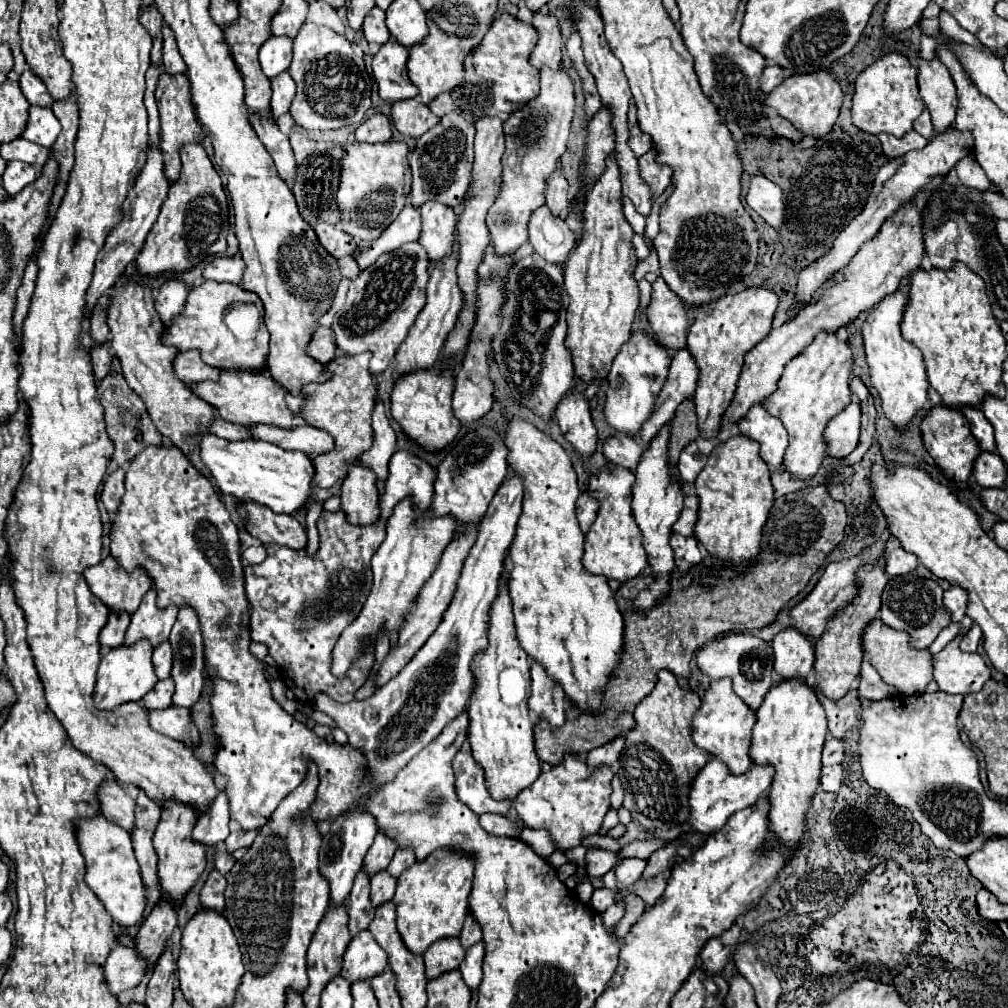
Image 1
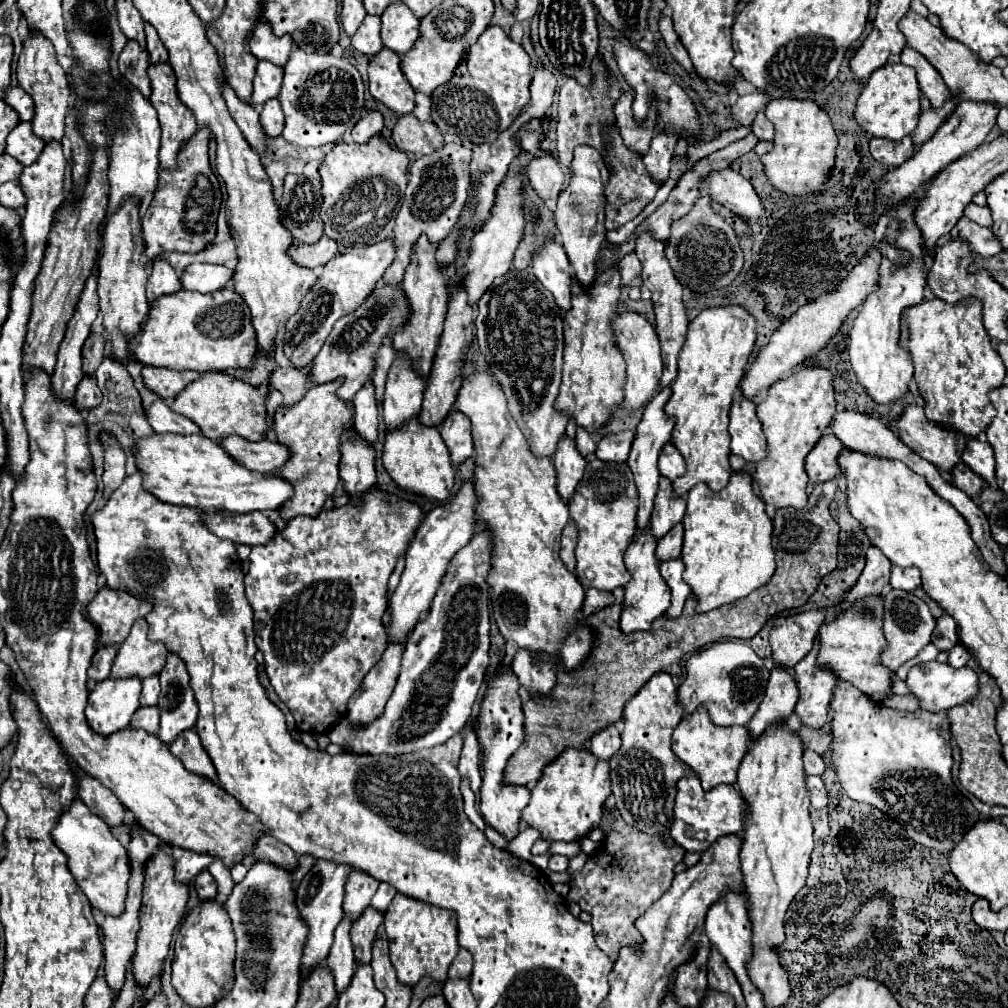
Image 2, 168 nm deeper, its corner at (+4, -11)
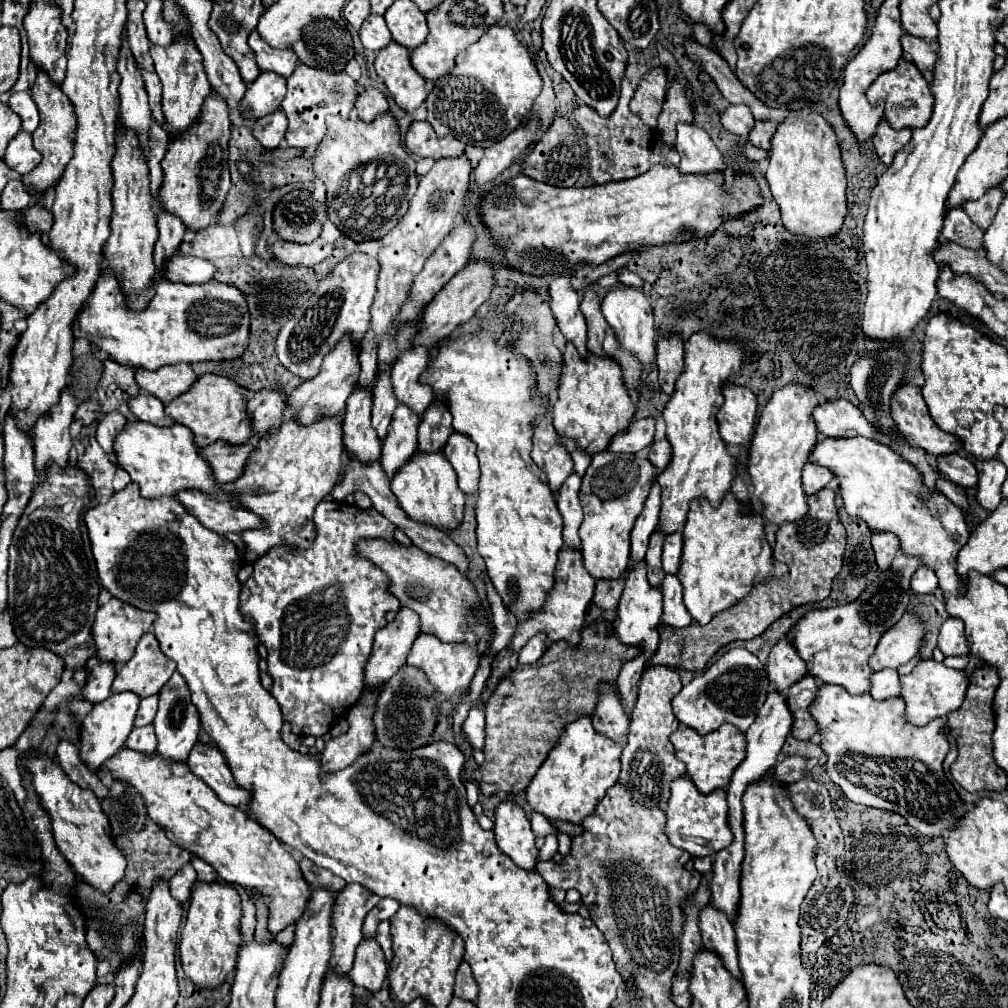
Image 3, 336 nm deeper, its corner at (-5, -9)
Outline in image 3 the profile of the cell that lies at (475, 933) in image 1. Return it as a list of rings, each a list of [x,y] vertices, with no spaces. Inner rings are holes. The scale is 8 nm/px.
[[[461,962],[457,968],[457,978],[455,978],[455,996],[465,998],[465,1000],[473,1000],[477,998],[477,984],[471,976],[471,968],[469,964]]]

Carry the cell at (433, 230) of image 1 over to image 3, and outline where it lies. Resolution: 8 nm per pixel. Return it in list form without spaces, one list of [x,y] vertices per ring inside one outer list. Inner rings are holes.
[[[413,346],[401,352],[391,372],[397,400],[413,408],[419,416],[435,400],[433,388],[429,388],[429,384],[421,384],[421,372],[425,372],[425,368],[429,366],[429,358],[433,358],[433,352],[435,348]]]

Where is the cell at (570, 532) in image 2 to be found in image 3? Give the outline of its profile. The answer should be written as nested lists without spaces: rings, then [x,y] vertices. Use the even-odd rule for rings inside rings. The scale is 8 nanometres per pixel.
[[[563,546],[559,552],[559,562],[557,562],[557,570],[555,570],[555,588],[549,592],[549,598],[543,606],[543,614],[537,612],[529,620],[521,620],[517,624],[517,632],[511,642],[513,652],[519,652],[519,648],[537,632],[545,632],[551,642],[567,640],[571,644],[577,644],[579,630],[585,622],[583,620],[585,610],[593,600],[593,588],[595,588],[595,578],[589,576],[589,572],[585,572],[581,552],[575,548],[569,548],[569,546]]]

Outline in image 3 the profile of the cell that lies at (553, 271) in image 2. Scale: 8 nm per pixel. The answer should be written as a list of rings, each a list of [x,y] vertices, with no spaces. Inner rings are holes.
[[[571,274],[555,276],[549,282],[549,296],[551,296],[551,310],[557,318],[557,324],[567,340],[571,340],[579,354],[587,354],[587,322],[583,312],[579,310],[579,294],[571,288]]]

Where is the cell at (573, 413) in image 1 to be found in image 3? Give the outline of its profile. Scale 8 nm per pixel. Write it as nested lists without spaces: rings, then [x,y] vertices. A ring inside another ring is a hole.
[[[571,472],[565,480],[565,484],[559,488],[557,494],[557,508],[563,516],[565,528],[563,528],[563,536],[565,536],[565,544],[573,546],[573,548],[581,548],[581,540],[579,540],[579,526],[583,520],[583,512],[579,506],[579,486],[581,486],[581,476],[577,472]]]

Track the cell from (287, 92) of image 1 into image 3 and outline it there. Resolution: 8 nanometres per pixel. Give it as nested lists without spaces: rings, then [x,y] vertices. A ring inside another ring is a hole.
[[[281,108],[277,112],[271,112],[271,116],[263,116],[261,120],[255,120],[251,124],[255,138],[265,146],[265,148],[279,148],[283,144],[283,136],[287,132],[287,120]]]

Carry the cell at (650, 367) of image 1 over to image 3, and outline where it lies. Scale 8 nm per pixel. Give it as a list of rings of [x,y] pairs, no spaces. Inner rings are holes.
[[[619,288],[609,292],[603,298],[601,304],[603,316],[609,322],[609,326],[613,328],[613,332],[617,332],[617,340],[621,344],[621,348],[625,348],[627,352],[631,352],[641,366],[645,366],[645,370],[651,370],[651,362],[655,360],[657,348],[655,348],[655,322],[653,322],[653,308],[649,304],[649,298],[641,292],[641,290],[631,290],[631,288]]]

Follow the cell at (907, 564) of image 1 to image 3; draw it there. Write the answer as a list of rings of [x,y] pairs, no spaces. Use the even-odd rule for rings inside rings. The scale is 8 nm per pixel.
[[[919,566],[911,580],[911,590],[917,594],[933,594],[937,590],[937,576],[931,568]]]

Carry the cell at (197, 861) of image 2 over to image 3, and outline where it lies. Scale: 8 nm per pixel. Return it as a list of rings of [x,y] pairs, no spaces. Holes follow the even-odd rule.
[[[185,864],[171,880],[169,880],[169,888],[173,898],[177,898],[179,902],[187,902],[191,896],[191,888],[197,882],[197,872],[193,870],[191,864]]]

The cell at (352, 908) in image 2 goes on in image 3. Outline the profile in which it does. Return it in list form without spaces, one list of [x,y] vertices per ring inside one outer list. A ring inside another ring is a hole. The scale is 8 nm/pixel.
[[[345,884],[333,910],[333,958],[329,968],[335,968],[339,974],[351,970],[355,948],[363,940],[361,928],[365,916],[379,900],[379,896],[373,896],[361,884]]]

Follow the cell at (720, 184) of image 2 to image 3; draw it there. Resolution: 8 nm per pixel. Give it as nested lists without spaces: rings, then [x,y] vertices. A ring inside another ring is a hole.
[[[693,124],[677,126],[675,148],[681,156],[679,170],[683,174],[723,174],[727,170],[727,164],[709,134]]]

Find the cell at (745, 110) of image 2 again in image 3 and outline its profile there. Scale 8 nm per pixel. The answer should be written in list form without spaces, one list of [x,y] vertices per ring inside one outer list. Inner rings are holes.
[[[737,104],[737,106],[729,106],[729,108],[723,112],[721,124],[723,124],[729,132],[733,132],[733,134],[737,134],[737,136],[741,136],[741,138],[747,138],[749,132],[753,130],[753,126],[755,126],[755,120],[753,120],[753,114],[751,114],[749,106]]]

